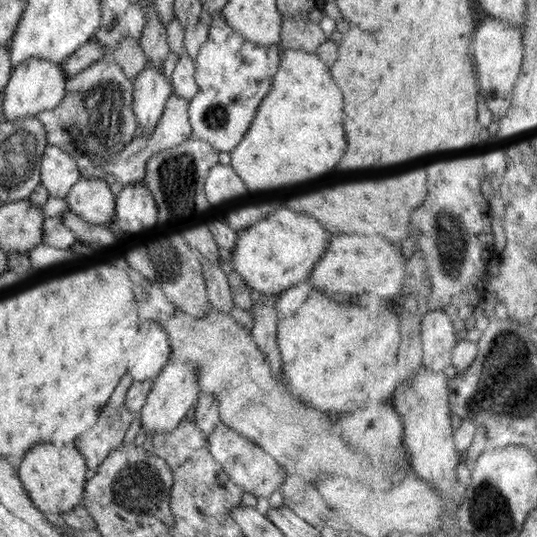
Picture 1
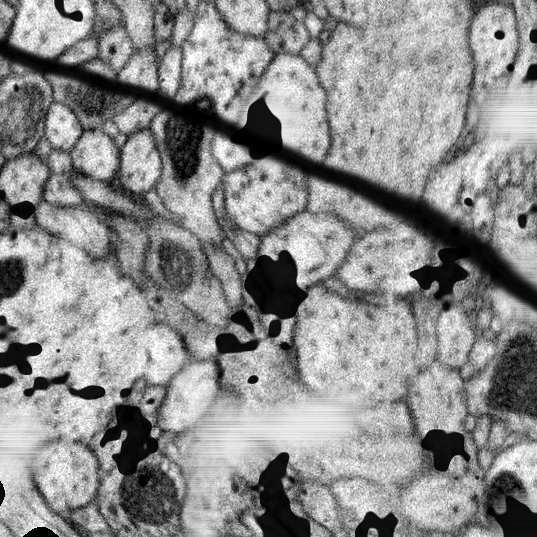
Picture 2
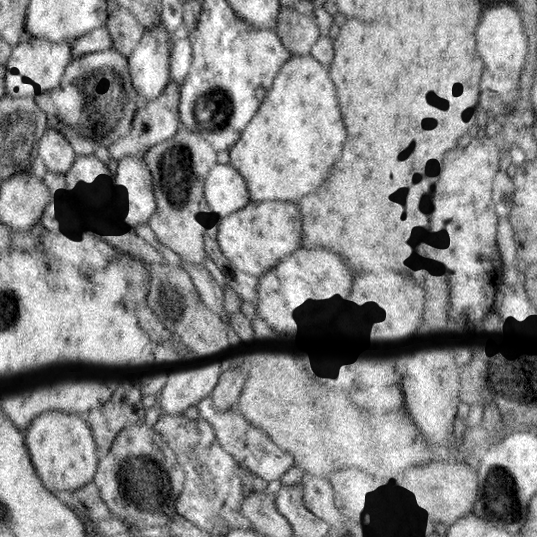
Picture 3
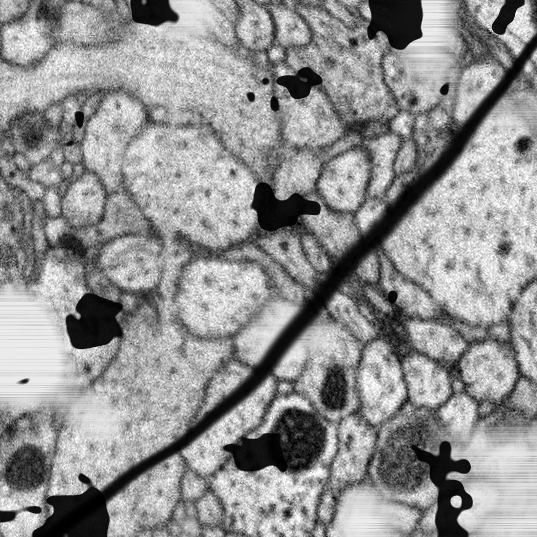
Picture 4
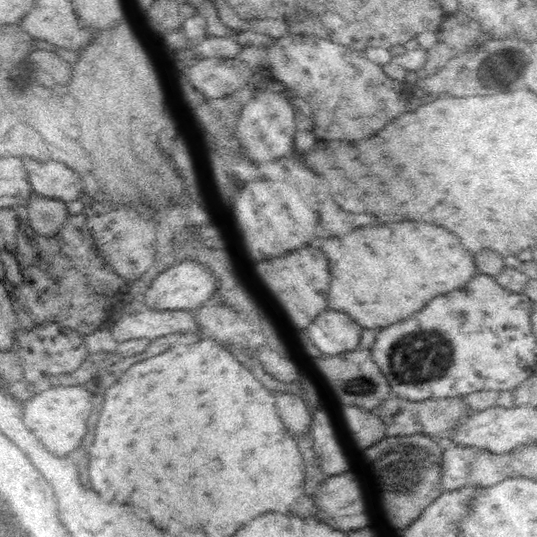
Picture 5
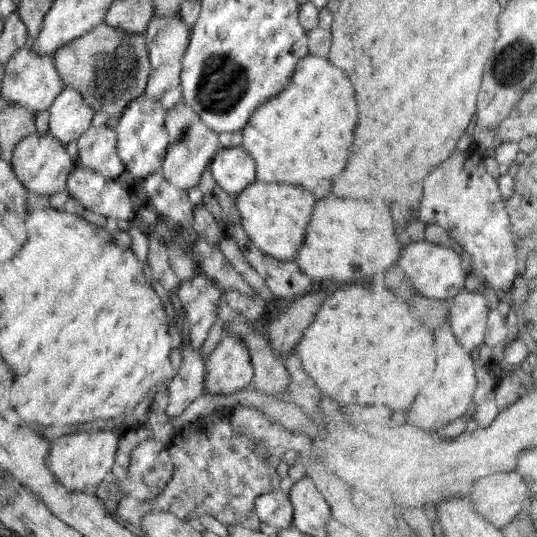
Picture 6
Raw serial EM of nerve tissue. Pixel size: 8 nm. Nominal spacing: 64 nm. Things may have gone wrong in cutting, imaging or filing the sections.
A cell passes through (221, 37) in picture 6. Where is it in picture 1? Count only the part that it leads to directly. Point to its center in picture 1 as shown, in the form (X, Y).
(233, 76)

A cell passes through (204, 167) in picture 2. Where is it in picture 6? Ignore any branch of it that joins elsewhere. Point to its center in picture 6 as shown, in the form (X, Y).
(192, 146)

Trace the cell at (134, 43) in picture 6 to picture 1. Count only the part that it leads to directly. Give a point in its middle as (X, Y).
(97, 119)

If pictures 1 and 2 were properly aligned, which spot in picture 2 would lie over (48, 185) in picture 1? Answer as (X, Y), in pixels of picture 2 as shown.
(48, 144)

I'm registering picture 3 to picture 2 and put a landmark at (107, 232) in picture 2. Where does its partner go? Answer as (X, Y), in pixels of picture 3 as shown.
(102, 264)

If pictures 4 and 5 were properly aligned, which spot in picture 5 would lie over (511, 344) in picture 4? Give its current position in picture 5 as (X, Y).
(307, 524)

